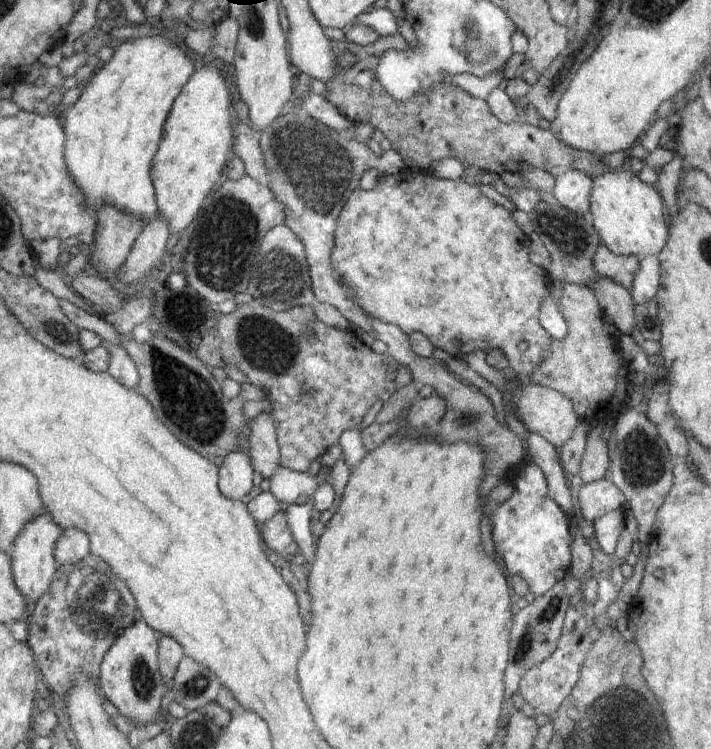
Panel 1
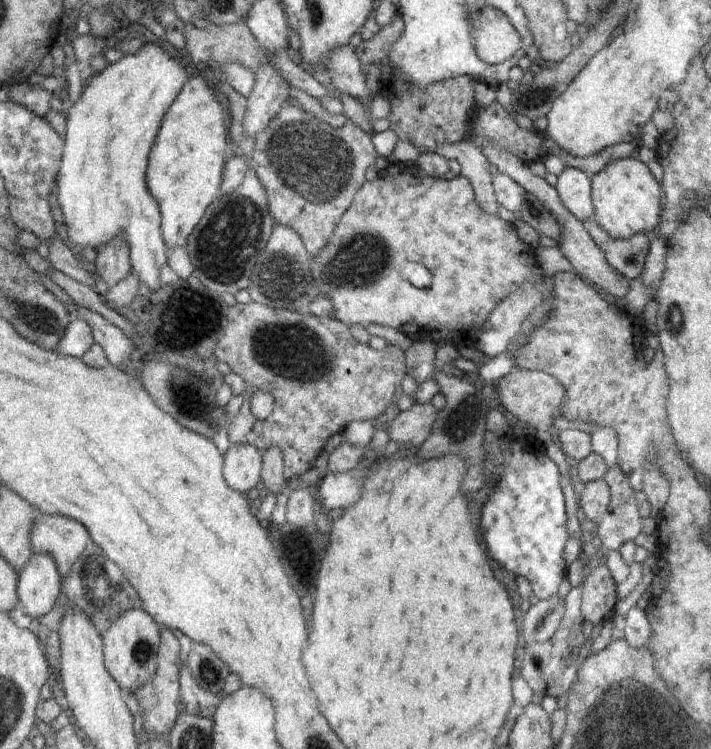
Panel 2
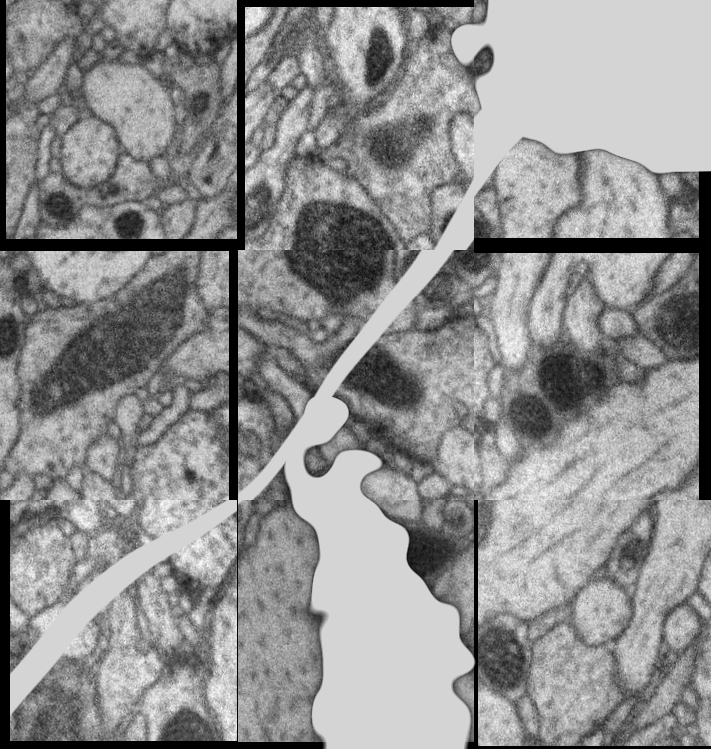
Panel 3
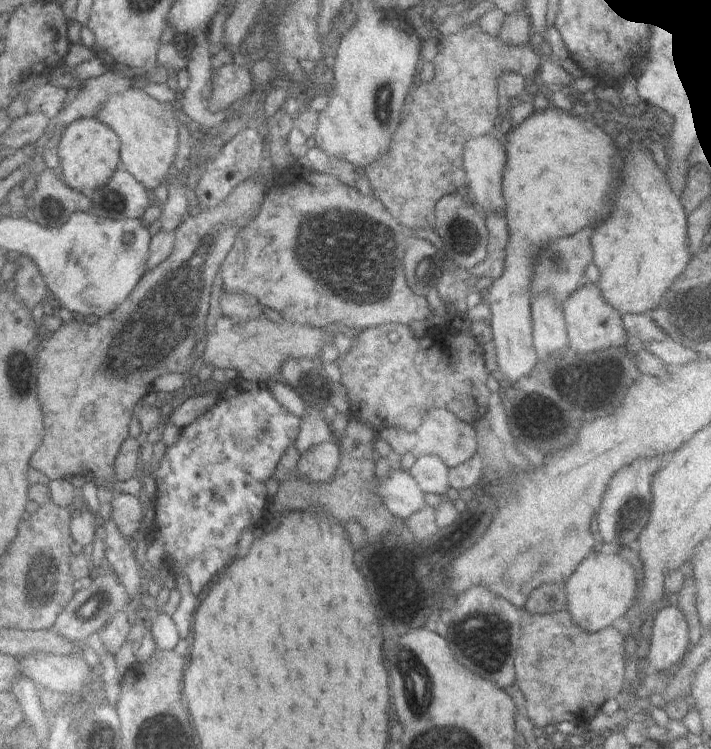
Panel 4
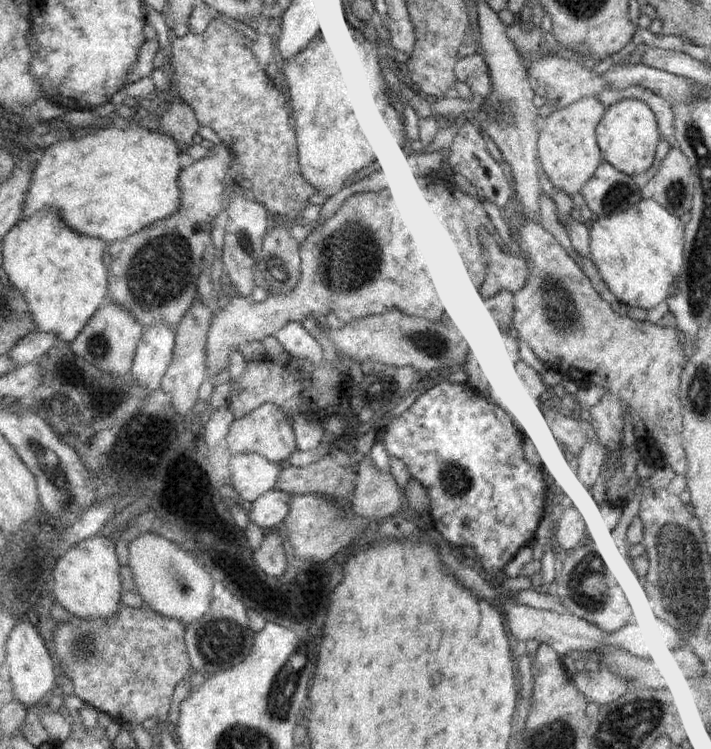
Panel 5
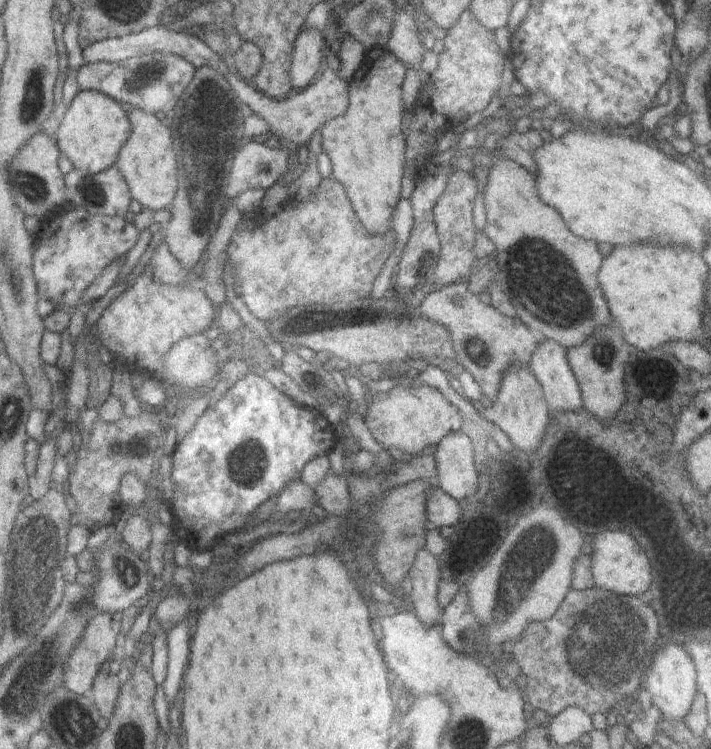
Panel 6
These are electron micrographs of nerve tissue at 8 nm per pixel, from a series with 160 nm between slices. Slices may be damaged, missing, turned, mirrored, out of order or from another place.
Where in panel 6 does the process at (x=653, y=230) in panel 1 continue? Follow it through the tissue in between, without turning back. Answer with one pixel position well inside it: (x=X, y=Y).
(x=94, y=128)

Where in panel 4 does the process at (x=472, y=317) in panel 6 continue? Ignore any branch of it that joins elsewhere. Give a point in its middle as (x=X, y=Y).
(x=320, y=253)

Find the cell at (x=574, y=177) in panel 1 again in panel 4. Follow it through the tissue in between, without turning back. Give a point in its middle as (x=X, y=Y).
(x=124, y=197)

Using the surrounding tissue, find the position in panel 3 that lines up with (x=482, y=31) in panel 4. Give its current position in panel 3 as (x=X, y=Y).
(x=469, y=18)

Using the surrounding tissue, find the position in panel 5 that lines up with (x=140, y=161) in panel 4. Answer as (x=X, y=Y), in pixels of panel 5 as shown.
(x=579, y=157)

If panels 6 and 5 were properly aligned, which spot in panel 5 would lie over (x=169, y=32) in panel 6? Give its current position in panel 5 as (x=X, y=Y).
(x=547, y=29)

